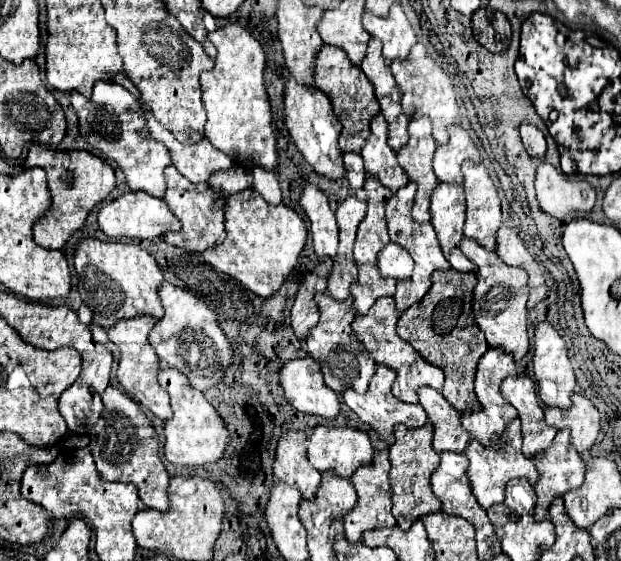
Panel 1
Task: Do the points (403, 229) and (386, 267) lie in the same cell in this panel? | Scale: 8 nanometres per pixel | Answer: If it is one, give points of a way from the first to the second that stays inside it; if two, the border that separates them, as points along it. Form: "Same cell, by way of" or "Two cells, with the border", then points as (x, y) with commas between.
Two cells, with the border (390, 242), (397, 243), (397, 245), (401, 245), (401, 247), (403, 249), (406, 249), (409, 252), (409, 255), (414, 259), (414, 271), (410, 277)

